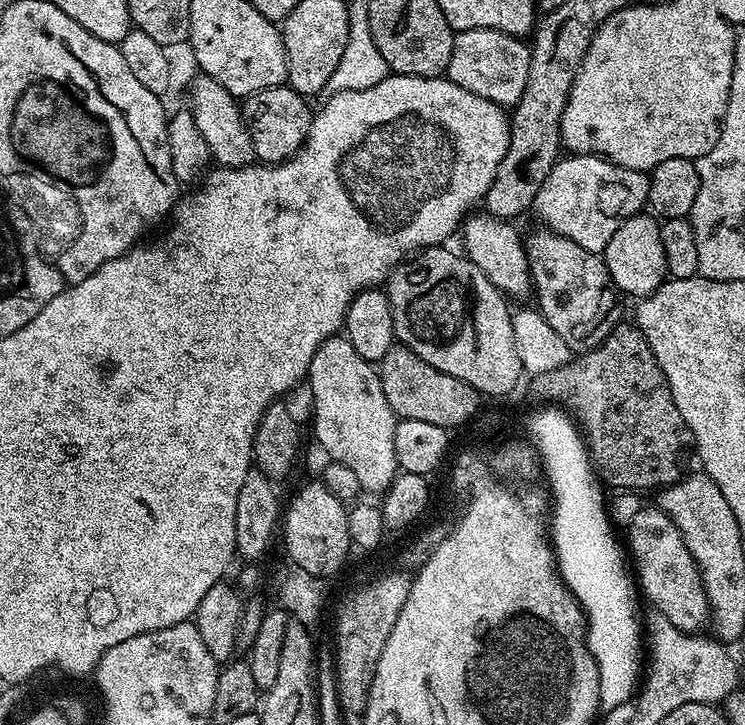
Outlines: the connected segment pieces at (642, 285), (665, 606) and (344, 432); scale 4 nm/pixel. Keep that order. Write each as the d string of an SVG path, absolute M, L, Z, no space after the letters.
M641 214L626 218L626 222L622 222L618 230L614 230L614 238L610 238L602 255L610 278L621 293L629 292L635 298L643 298L658 290L664 283L668 276L668 267L660 225L661 221L655 215Z
M646 506L638 510L637 516L630 521L626 536L626 552L634 569L635 583L639 591L640 588L644 591L651 607L678 626L678 630L699 633L703 629L700 627L709 623L710 609L700 571L690 550L686 550L686 542L678 526L674 526L671 518L658 506Z
M343 335L331 336L314 354L308 367L306 384L312 387L312 428L316 431L316 440L324 447L328 458L342 462L342 466L350 466L354 474L358 474L358 482L365 493L387 492L392 480L398 475L396 455L394 454L394 426L397 416L390 410L390 402L386 402L386 394L382 394L380 373L373 361L362 358L358 350Z

